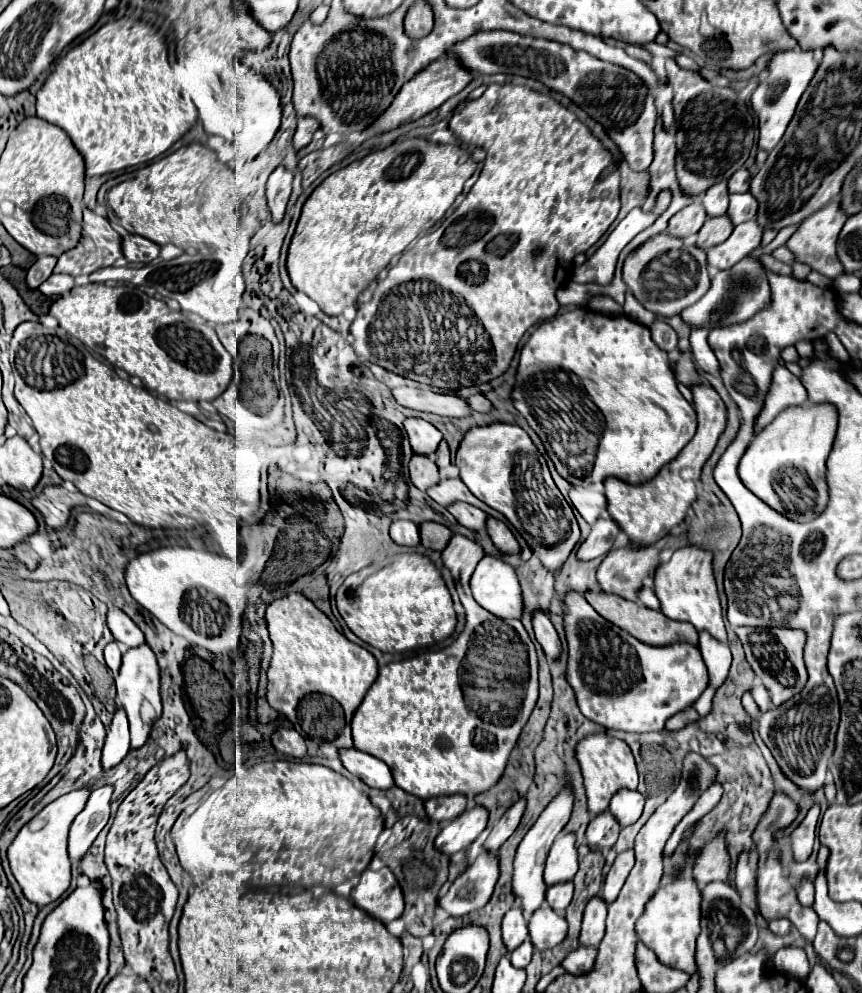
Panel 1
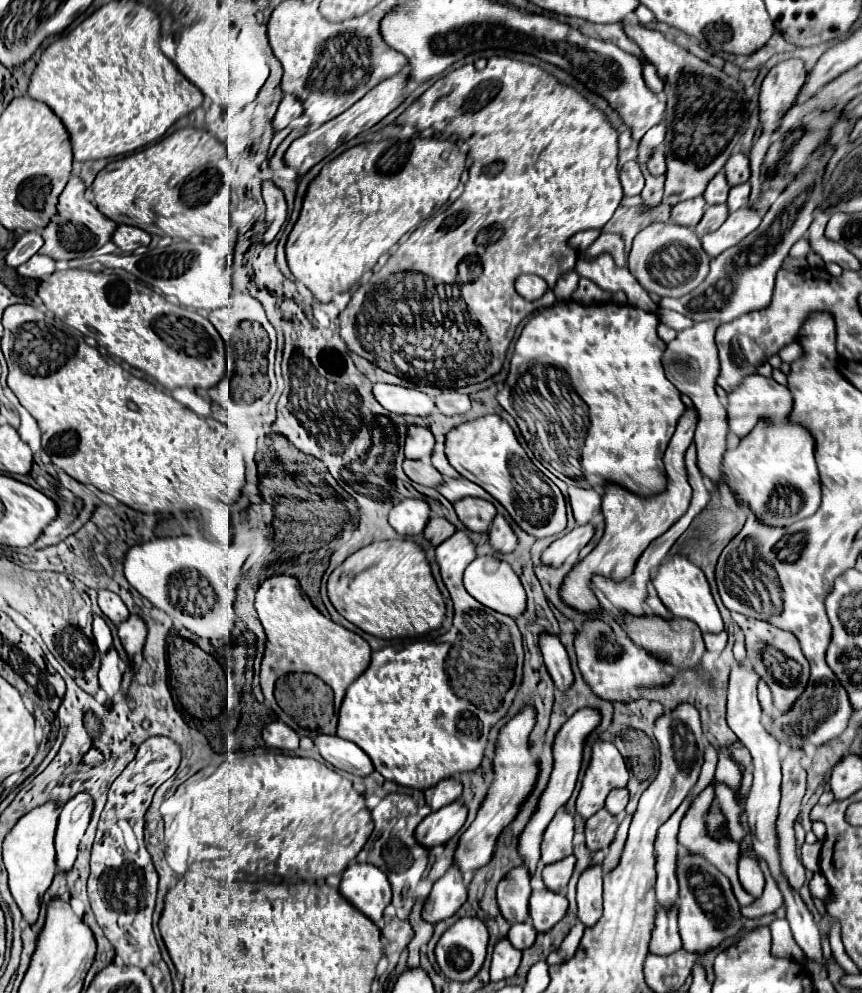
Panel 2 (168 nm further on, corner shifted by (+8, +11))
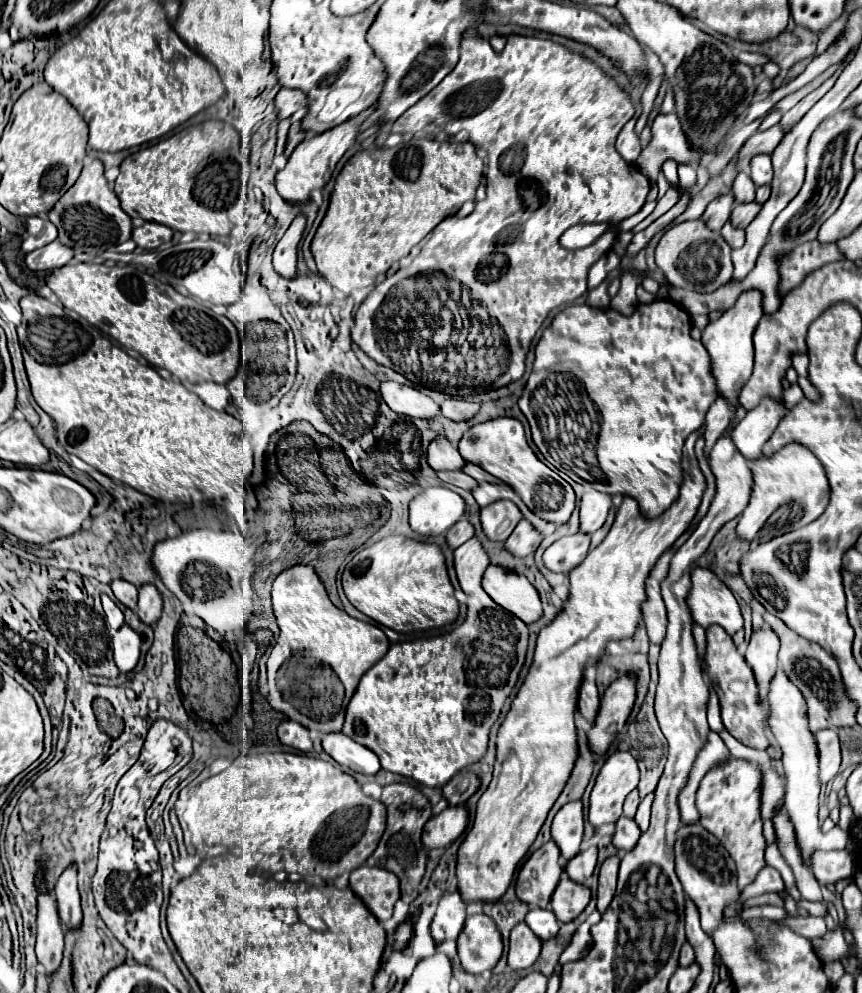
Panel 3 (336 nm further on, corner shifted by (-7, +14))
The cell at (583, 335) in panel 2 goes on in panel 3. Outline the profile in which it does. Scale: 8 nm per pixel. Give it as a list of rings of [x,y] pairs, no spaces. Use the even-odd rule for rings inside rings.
[[[657,298],[651,304],[639,304],[631,316],[623,316],[613,308],[601,310],[587,304],[567,306],[545,328],[535,348],[533,374],[529,376],[519,398],[523,414],[527,416],[531,428],[535,428],[535,414],[543,414],[543,410],[533,404],[533,392],[551,374],[569,374],[571,378],[577,378],[601,412],[601,430],[597,438],[597,460],[605,474],[605,486],[601,492],[635,498],[647,518],[655,518],[665,512],[679,496],[679,486],[683,480],[683,442],[691,432],[701,428],[707,408],[717,400],[709,356],[703,344],[689,336],[689,330],[691,316],[665,298]]]

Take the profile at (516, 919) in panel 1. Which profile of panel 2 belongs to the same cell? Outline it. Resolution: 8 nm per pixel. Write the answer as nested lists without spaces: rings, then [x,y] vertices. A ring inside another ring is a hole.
[[[518,865],[502,877],[498,883],[498,905],[508,923],[528,921],[530,893],[530,871],[526,865]]]

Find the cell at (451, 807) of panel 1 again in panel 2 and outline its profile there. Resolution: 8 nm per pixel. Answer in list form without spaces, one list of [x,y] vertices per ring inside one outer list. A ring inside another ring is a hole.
[[[444,779],[436,787],[430,787],[424,791],[426,803],[432,807],[432,811],[454,803],[462,793],[462,783],[458,779]]]

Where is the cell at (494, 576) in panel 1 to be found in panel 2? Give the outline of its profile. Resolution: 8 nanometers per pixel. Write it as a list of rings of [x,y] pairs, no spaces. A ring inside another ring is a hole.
[[[476,557],[464,571],[464,587],[476,601],[512,619],[522,615],[526,609],[526,593],[518,575],[506,561],[500,561],[496,557]]]

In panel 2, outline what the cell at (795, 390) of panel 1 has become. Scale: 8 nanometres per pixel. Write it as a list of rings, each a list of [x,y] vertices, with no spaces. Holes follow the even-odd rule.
[[[748,375],[728,395],[728,425],[730,433],[734,433],[738,439],[744,439],[744,435],[748,435],[760,419],[768,423],[782,423],[790,411],[792,411],[792,395],[788,387],[778,385],[774,379],[766,379],[760,375]]]

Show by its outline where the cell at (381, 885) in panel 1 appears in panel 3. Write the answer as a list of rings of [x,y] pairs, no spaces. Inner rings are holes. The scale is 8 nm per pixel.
[[[361,866],[351,872],[349,878],[351,890],[365,900],[367,908],[375,914],[377,920],[385,922],[393,916],[393,906],[401,898],[399,878],[385,868]]]

